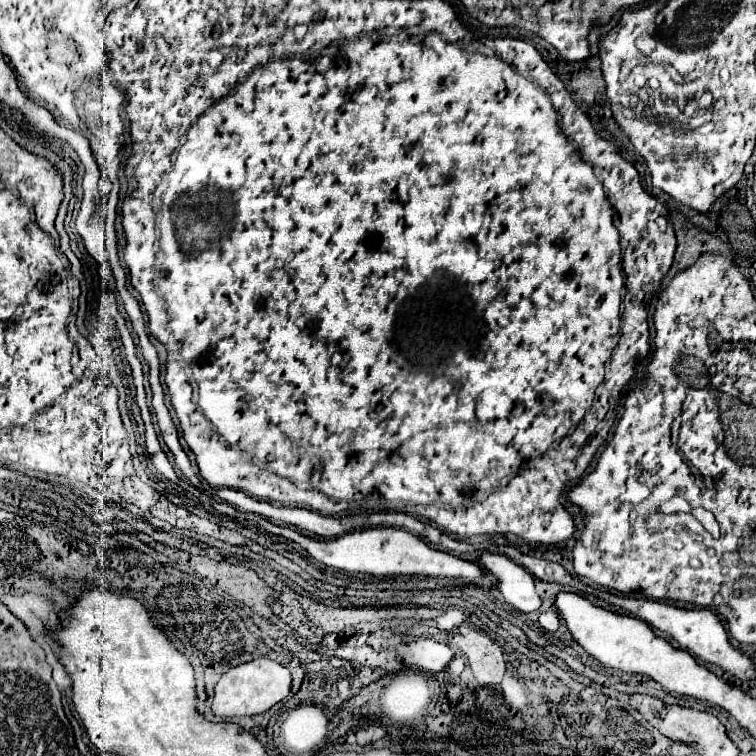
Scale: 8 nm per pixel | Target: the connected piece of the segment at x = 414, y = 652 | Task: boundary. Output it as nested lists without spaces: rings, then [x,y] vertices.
[[[429,638],[411,642],[401,650],[401,660],[405,666],[415,664],[417,668],[423,668],[427,672],[443,672],[453,660],[453,656],[455,654],[447,644],[441,644]]]

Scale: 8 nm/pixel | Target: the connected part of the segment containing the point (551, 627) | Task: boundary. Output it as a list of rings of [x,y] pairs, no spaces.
[[[547,612],[547,614],[539,614],[539,624],[545,628],[545,630],[549,630],[549,632],[555,632],[557,628],[559,628],[559,616],[557,616],[557,612]]]

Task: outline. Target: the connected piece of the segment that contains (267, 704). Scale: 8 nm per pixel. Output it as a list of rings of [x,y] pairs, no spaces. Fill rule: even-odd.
[[[257,658],[251,662],[239,664],[221,676],[221,680],[215,686],[211,708],[217,716],[223,716],[223,718],[253,716],[253,714],[267,712],[271,706],[281,702],[289,694],[289,690],[291,690],[291,672],[275,660]]]

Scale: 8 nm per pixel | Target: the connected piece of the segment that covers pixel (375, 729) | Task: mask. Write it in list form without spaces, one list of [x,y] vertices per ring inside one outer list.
[[[371,724],[363,730],[357,730],[357,744],[359,746],[367,746],[367,744],[373,744],[377,740],[381,740],[385,736],[385,728],[383,726],[377,726],[377,724]]]

